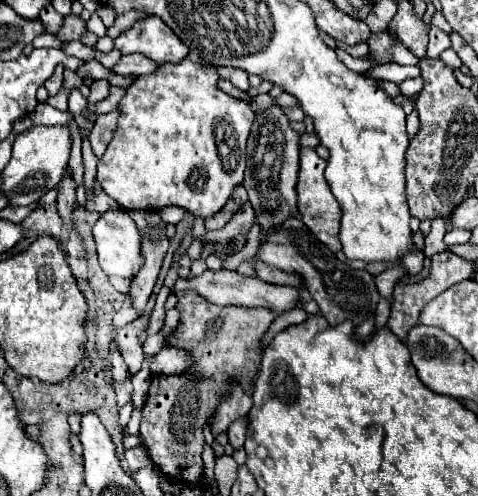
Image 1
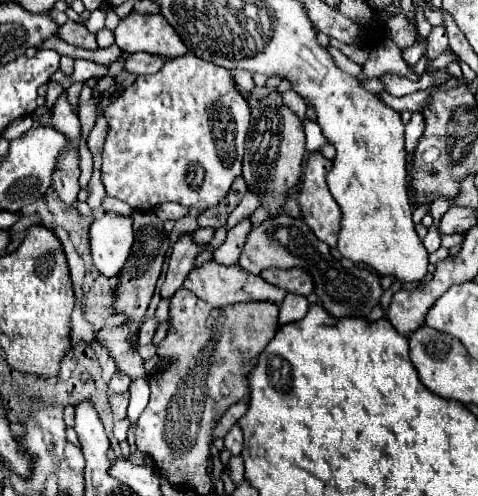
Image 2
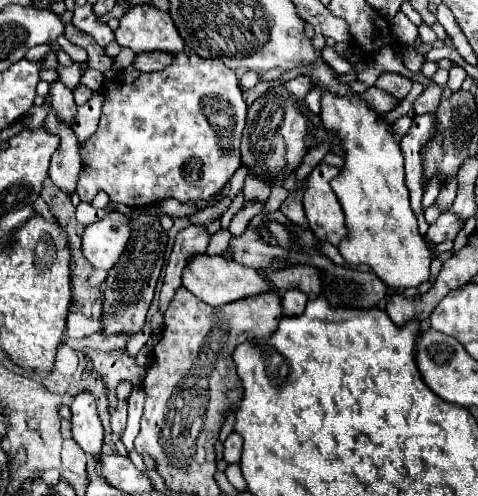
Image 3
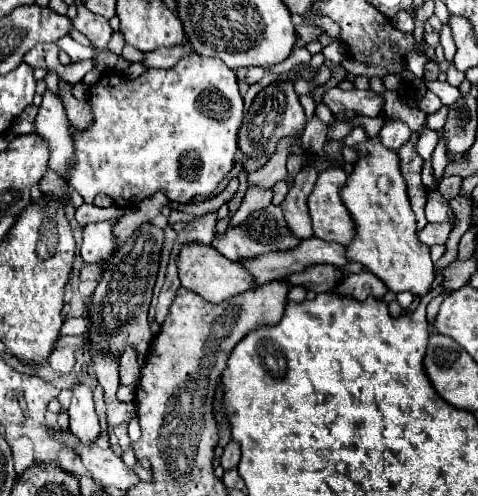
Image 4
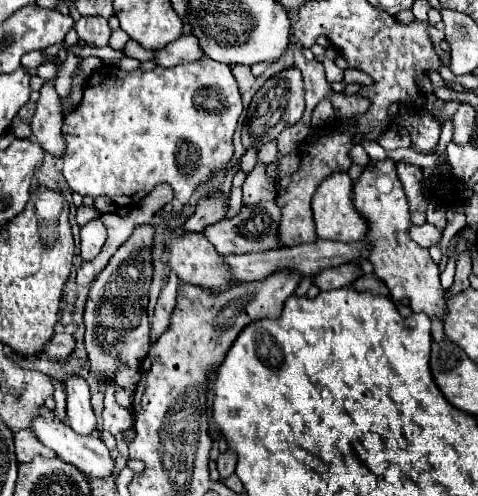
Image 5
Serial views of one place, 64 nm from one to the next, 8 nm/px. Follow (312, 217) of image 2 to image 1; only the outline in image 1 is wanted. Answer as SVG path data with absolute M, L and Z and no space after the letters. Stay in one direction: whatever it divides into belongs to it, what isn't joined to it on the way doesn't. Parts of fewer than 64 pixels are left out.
M300 148L300 170L298 170L298 184L296 184L298 210L302 216L302 222L312 230L316 238L322 244L326 244L332 252L340 252L342 244L340 244L338 234L340 234L342 210L324 178L324 168L326 168L326 160L318 158L318 154L312 148Z

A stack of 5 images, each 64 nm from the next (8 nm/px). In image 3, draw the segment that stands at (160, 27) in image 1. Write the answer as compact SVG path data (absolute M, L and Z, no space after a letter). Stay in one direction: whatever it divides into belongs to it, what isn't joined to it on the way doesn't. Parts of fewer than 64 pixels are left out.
M148 4L128 8L128 12L120 18L116 42L132 48L136 54L154 50L180 54L185 48L172 18L168 18L168 12L160 12Z

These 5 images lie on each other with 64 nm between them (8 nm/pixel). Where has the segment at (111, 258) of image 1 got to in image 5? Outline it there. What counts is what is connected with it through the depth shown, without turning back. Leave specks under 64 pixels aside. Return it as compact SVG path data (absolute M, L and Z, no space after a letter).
M92 220L86 226L82 226L80 248L84 260L94 260L102 250L104 242L106 242L106 226L102 224L102 220Z

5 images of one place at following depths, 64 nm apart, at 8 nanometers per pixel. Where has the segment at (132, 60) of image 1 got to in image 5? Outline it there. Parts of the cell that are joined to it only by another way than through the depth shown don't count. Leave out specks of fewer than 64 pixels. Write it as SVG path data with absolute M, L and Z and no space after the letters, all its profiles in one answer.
M184 34L180 40L156 50L156 58L154 62L162 68L172 68L176 64L186 64L186 62L194 62L200 56L204 56L200 52L200 48L196 46L196 38L192 34Z

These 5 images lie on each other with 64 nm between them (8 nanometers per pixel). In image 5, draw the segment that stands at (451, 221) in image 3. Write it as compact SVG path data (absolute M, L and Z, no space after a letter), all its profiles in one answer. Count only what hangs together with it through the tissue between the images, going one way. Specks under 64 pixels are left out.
M426 222L424 226L412 226L410 228L410 238L420 246L430 248L432 244L438 244L442 240L442 230Z

